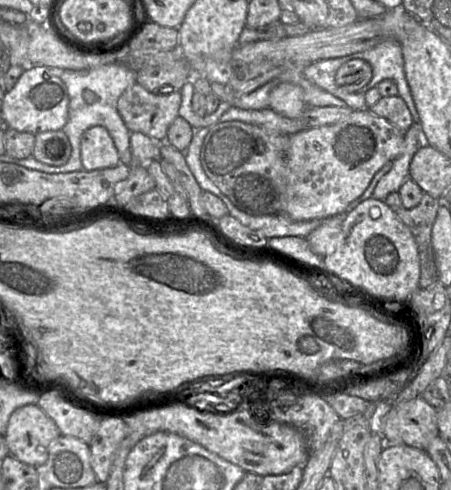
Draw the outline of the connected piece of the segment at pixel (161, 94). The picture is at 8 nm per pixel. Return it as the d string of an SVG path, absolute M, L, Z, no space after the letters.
M134 83L119 97L117 111L130 132L142 133L160 143L166 142L167 130L178 116L180 104L179 91L174 91L170 87L162 87L158 93L150 93L138 83Z

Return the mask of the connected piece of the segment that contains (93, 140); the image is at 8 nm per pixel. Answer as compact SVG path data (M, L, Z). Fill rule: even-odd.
M92 126L82 134L80 156L85 171L112 168L119 164L114 142L102 126Z

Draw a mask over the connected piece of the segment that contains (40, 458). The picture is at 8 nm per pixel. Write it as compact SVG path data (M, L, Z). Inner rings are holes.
M30 404L12 412L3 435L10 455L23 463L38 467L47 461L49 446L61 433L52 418L37 404Z

